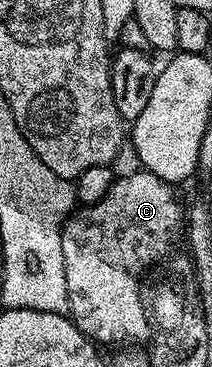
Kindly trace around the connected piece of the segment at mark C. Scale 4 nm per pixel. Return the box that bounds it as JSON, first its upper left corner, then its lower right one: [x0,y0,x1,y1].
[61,171,183,346]

